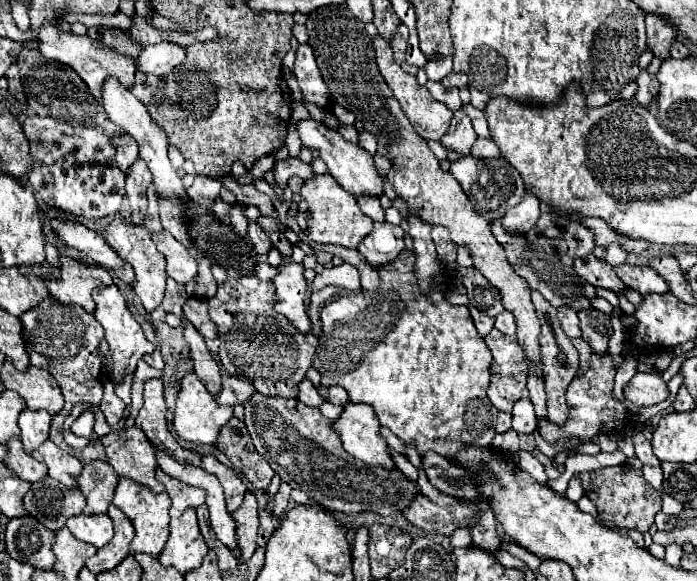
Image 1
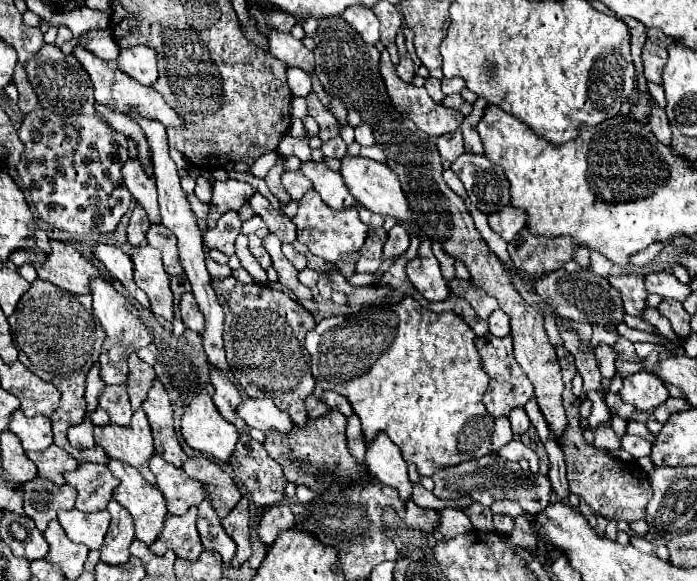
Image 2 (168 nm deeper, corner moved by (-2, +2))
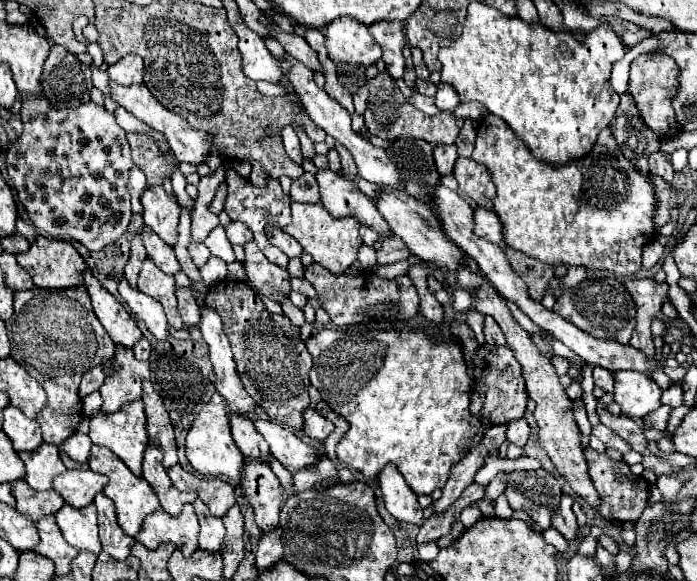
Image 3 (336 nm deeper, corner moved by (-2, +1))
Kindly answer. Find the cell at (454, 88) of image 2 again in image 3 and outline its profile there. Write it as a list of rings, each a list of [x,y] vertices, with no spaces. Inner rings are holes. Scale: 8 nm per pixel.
[[[441,82],[437,86],[437,94],[435,94],[435,106],[441,110],[441,112],[453,112],[459,104],[459,96],[455,94],[455,90],[451,90],[451,86],[447,86],[445,82]]]

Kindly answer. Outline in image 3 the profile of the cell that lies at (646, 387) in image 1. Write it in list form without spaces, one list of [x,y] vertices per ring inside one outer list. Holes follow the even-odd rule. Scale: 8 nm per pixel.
[[[619,370],[613,374],[615,378],[615,402],[621,406],[621,414],[639,420],[651,410],[661,406],[661,392],[655,382],[643,372],[635,370]]]

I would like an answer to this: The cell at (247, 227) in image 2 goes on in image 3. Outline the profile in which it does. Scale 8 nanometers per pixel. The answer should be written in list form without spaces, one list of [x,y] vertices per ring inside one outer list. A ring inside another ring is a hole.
[[[231,222],[227,226],[227,236],[229,236],[229,242],[231,244],[247,244],[251,240],[251,230],[247,230],[247,226],[243,226],[241,222]]]

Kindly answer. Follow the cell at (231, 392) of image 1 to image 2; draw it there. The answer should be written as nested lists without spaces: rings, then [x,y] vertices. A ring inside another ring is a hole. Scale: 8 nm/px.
[[[243,399],[241,405],[235,409],[237,417],[241,417],[247,425],[267,433],[267,431],[281,431],[287,433],[293,425],[291,417],[275,407],[271,399]]]

